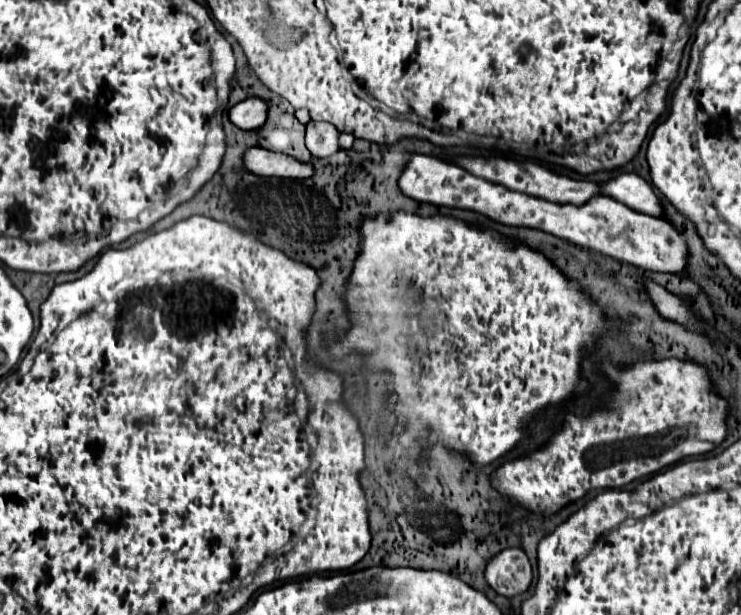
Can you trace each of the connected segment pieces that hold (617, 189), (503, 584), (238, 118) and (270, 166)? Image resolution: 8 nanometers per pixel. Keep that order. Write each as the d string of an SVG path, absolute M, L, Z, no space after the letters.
M622 173L620 177L602 183L602 193L604 195L610 193L608 197L622 201L634 211L654 215L654 217L664 217L664 209L658 195L654 193L654 187L636 173Z
M504 549L486 565L488 585L504 597L526 593L532 583L532 567L522 549Z
M248 97L230 109L230 121L240 129L260 129L266 121L266 101Z
M252 147L244 155L246 167L262 177L282 177L282 179L306 179L314 175L310 163L302 163L284 153L270 153L262 147Z

